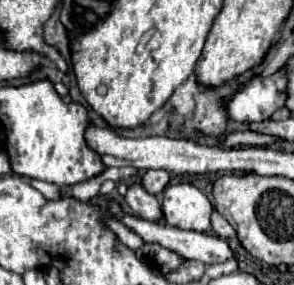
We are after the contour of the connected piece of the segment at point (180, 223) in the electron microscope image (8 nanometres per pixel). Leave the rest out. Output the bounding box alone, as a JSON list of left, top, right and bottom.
[163,183,211,233]

